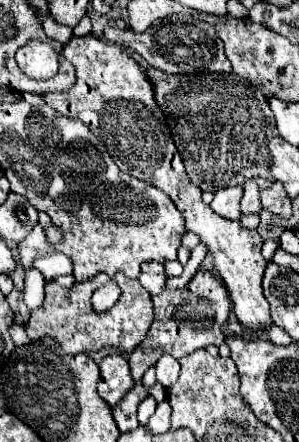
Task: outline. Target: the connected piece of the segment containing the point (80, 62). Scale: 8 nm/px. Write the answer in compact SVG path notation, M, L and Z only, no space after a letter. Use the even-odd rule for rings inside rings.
M94 35L72 37L62 55L76 67L76 83L66 93L44 93L42 99L60 115L80 119L98 137L102 133L102 143L112 147L112 159L124 173L152 183L176 203L178 211L184 215L186 229L200 235L202 243L206 243L214 255L214 273L226 283L240 325L254 333L264 333L266 327L274 325L260 285L266 269L266 261L260 253L264 239L258 231L244 229L240 221L222 219L202 203L202 191L186 175L166 117L154 99L152 83L142 67L132 59L126 47Z

